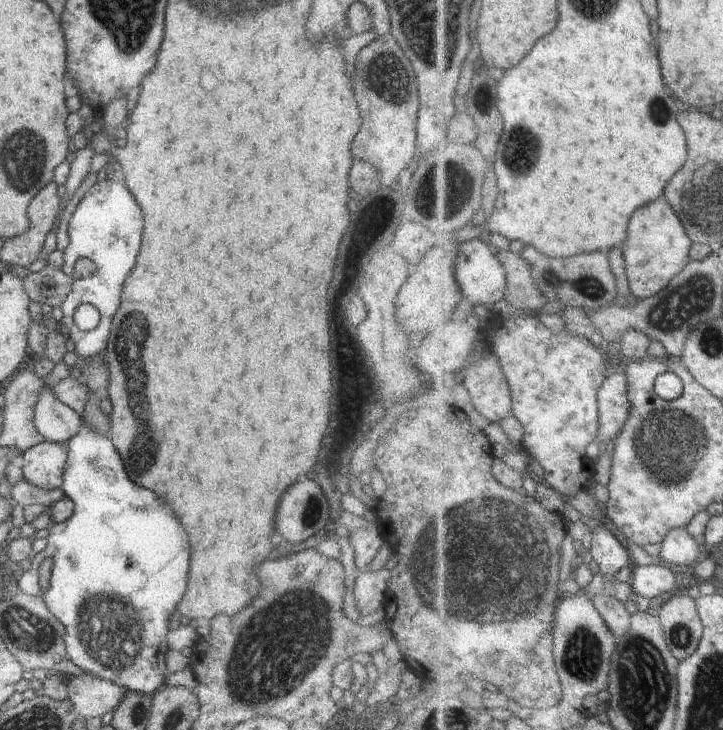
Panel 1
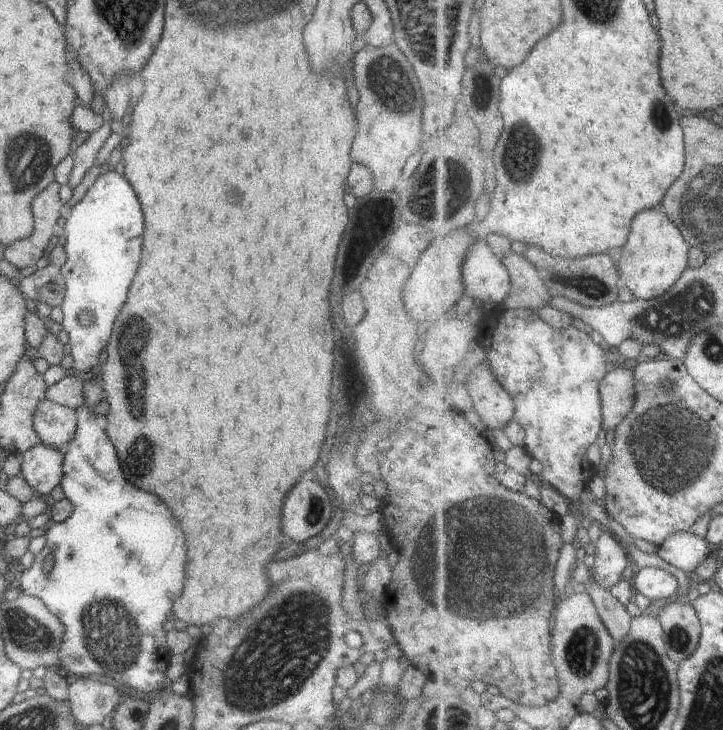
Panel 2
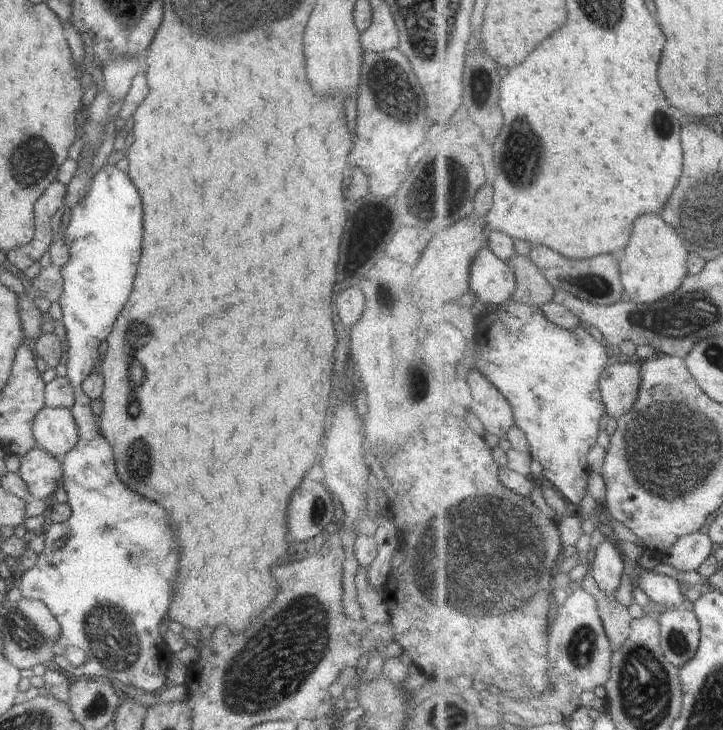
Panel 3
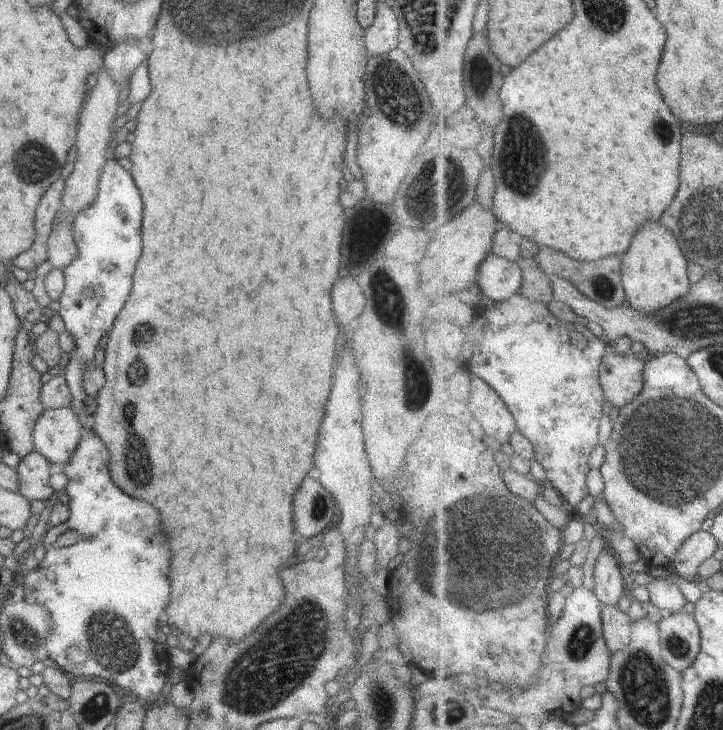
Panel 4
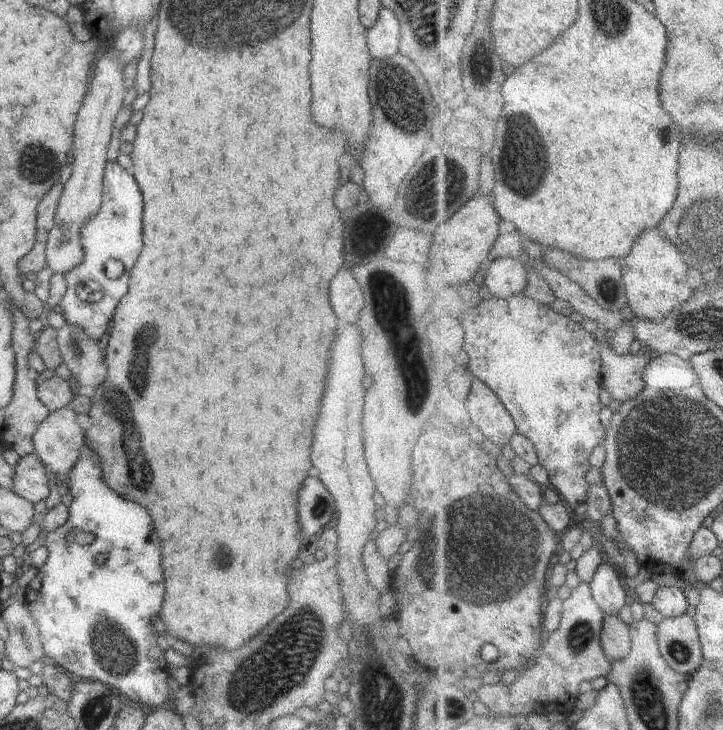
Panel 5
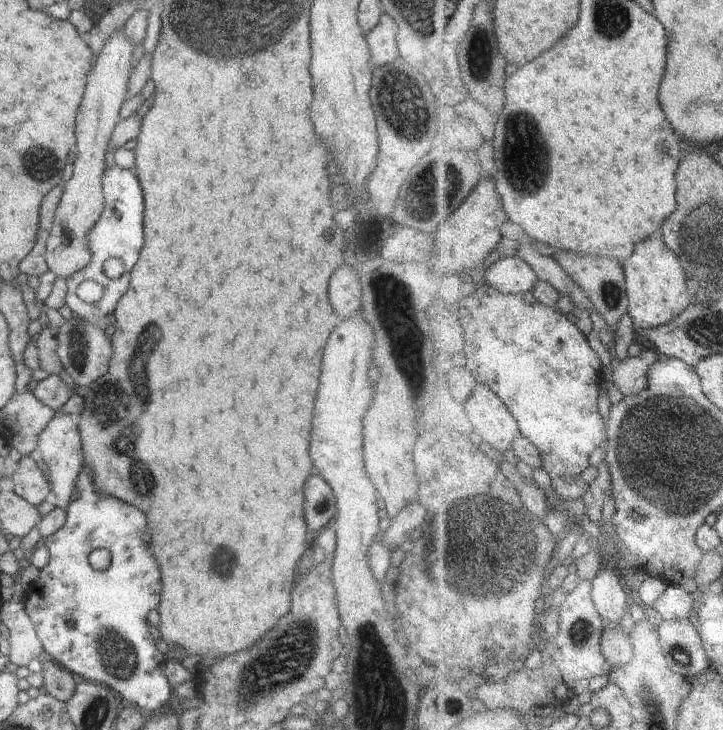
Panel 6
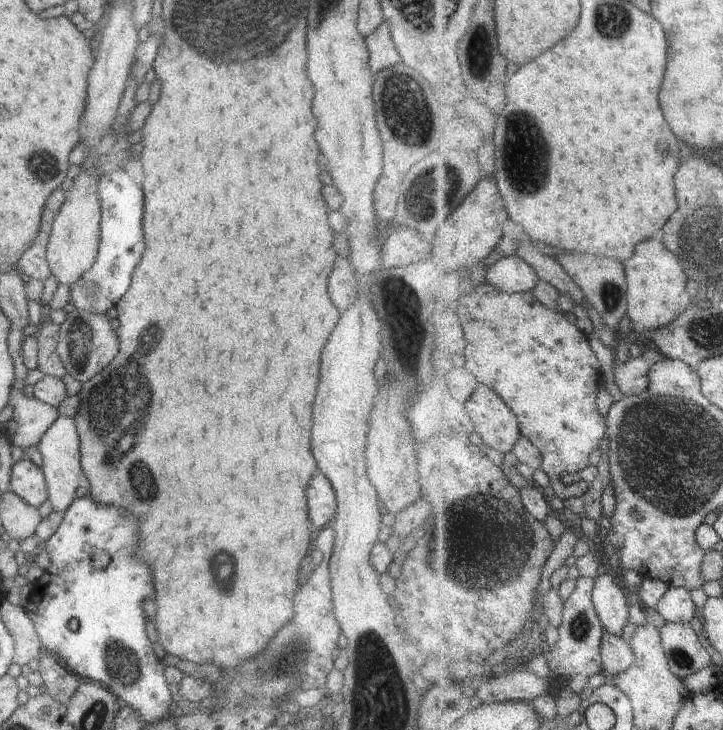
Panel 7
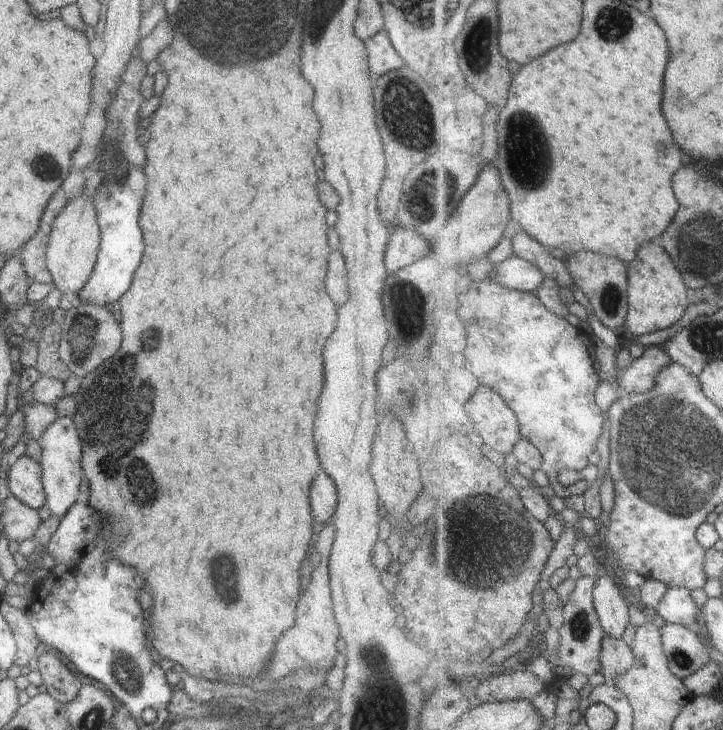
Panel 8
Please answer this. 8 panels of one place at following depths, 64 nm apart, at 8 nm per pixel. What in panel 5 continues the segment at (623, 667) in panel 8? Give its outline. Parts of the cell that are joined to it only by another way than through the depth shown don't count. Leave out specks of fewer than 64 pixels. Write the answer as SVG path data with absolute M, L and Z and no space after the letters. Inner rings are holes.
M608 615L603 630L603 647L612 662L625 659L632 650L631 625L620 615Z

